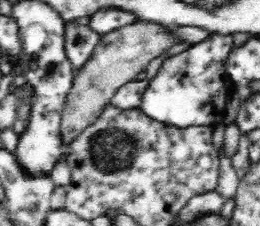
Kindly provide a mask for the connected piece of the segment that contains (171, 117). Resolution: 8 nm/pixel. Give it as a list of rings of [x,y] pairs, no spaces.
[[[213,33],[206,41],[167,57],[145,90],[140,109],[153,120],[177,128],[217,125],[225,116],[226,91],[231,81],[226,72],[233,35]]]

